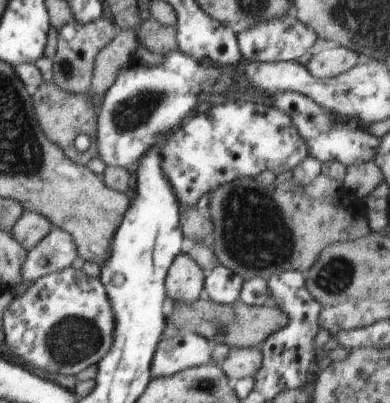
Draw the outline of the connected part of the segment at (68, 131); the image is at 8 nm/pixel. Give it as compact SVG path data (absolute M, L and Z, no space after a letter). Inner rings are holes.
M43 81L31 97L36 119L45 136L52 143L55 143L64 152L64 155L76 165L88 166L91 160L98 157L98 144L95 141L95 135L98 133L99 109L96 109L94 101L86 95L87 91L79 94L63 92L53 81L51 83ZM81 133L86 133L91 139L91 147L84 153L79 153L74 147L74 140Z

